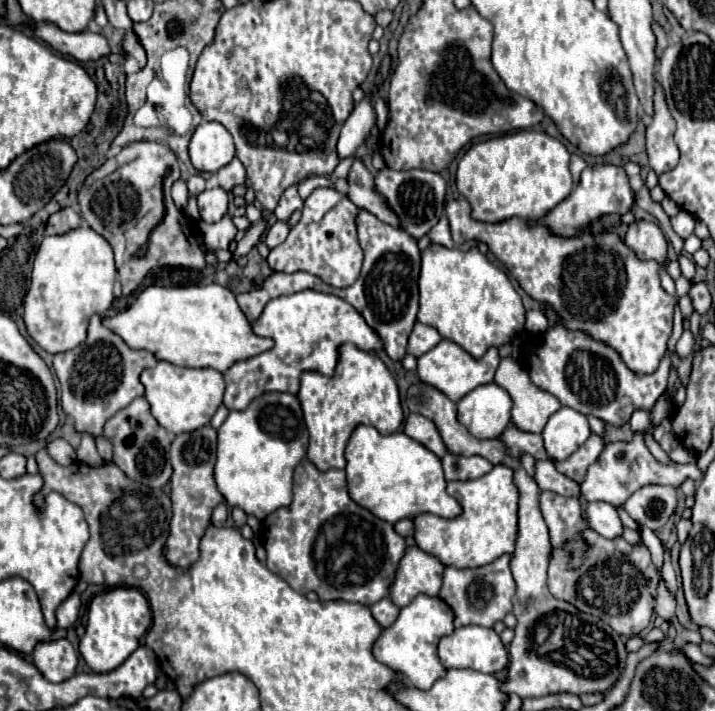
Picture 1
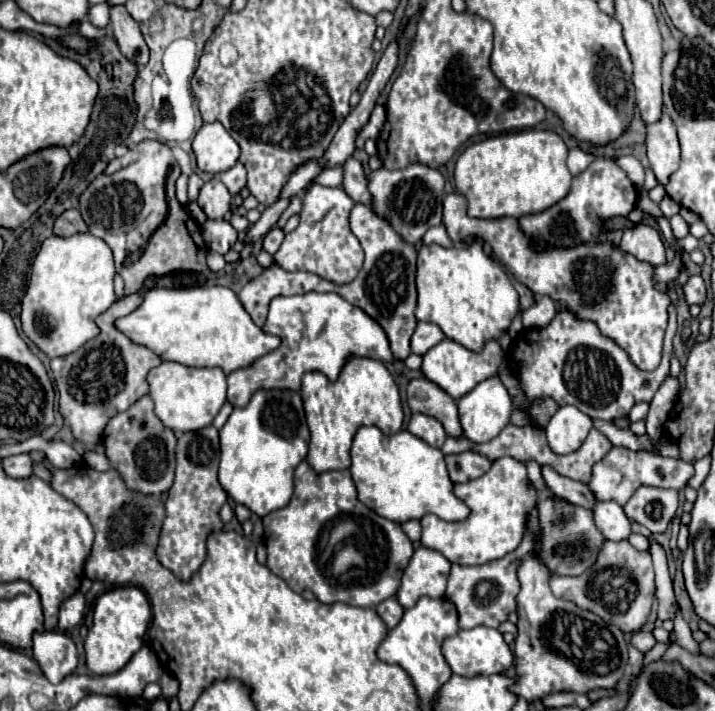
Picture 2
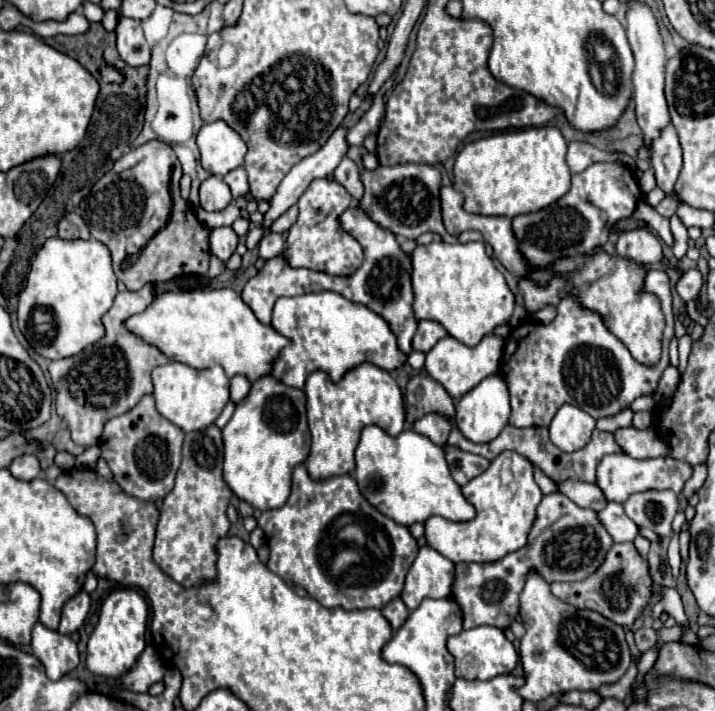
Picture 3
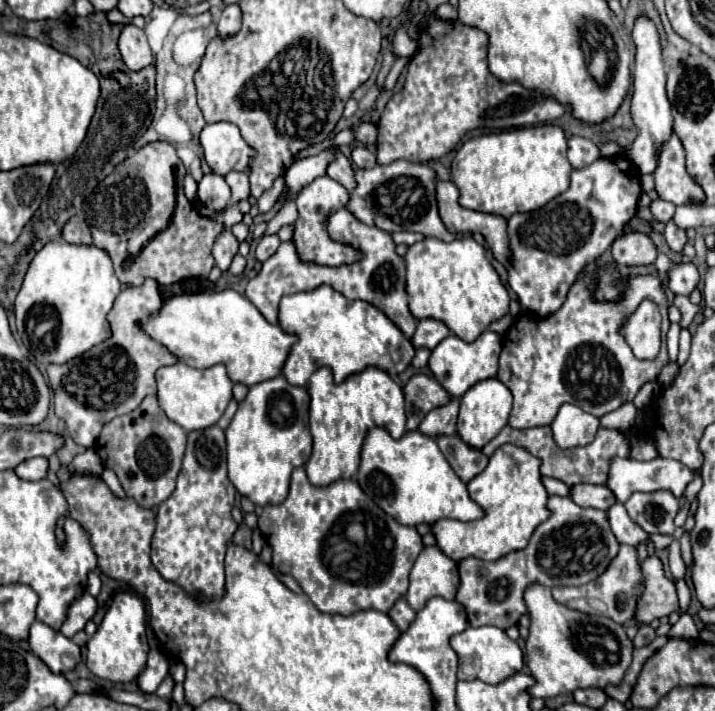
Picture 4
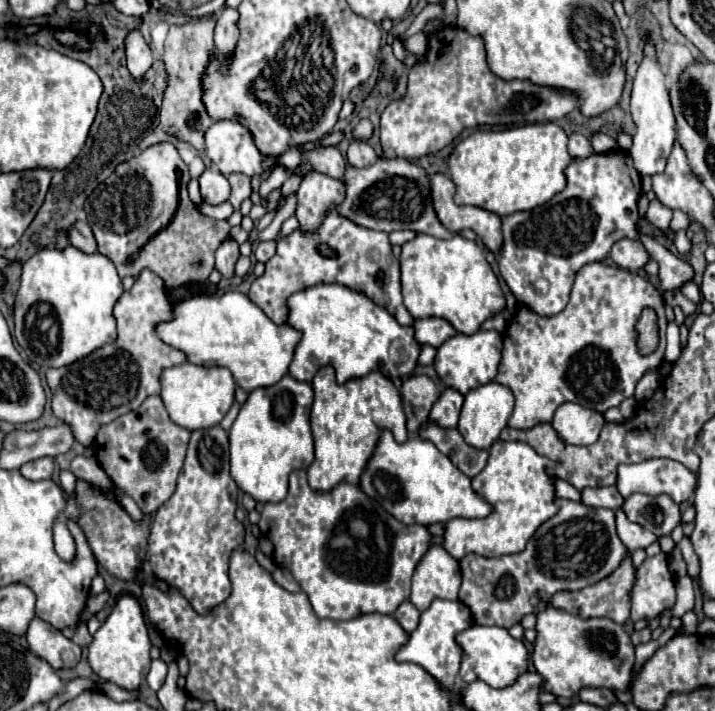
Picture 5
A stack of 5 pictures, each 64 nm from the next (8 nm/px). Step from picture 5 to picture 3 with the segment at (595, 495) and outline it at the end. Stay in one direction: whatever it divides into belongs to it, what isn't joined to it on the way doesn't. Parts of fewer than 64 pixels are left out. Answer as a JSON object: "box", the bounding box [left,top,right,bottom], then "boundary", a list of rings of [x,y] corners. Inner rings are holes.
{"box":[558,480,608,512],"boundary":[[[566,480],[566,482],[558,484],[558,486],[560,486],[560,494],[568,496],[580,508],[592,508],[592,510],[598,512],[608,504],[604,492],[596,484],[578,482],[578,480]]]}

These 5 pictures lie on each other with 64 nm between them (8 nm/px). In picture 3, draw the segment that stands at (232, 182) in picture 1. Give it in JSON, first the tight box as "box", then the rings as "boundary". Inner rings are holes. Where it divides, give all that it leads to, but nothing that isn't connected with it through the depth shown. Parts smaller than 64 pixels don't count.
{"box":[224,168,250,198],"boundary":[[[236,168],[236,170],[228,172],[224,176],[224,182],[230,186],[234,198],[246,196],[250,192],[250,188],[248,188],[248,176],[246,176],[246,170],[244,168]]]}

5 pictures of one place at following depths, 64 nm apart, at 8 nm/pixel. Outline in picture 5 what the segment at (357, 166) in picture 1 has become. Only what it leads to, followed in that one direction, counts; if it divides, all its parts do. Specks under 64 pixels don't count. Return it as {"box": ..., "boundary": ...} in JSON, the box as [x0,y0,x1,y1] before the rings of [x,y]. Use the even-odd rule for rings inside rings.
{"box":[296,142,346,180],"boundary":[[[306,142],[306,144],[296,146],[296,148],[304,152],[304,162],[310,164],[316,172],[322,172],[322,174],[328,174],[332,178],[342,180],[346,160],[342,158],[342,154],[334,146],[320,148],[318,142]]]}

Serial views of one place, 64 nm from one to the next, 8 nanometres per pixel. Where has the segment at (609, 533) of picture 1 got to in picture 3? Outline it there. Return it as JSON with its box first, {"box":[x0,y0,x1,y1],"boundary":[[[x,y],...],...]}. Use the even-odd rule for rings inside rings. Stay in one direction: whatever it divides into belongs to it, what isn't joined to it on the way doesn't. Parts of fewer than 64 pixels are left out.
{"box":[598,502,640,542],"boundary":[[[610,502],[604,510],[598,512],[598,516],[600,522],[608,528],[614,542],[634,542],[634,538],[640,534],[638,526],[632,520],[628,520],[622,504]]]}

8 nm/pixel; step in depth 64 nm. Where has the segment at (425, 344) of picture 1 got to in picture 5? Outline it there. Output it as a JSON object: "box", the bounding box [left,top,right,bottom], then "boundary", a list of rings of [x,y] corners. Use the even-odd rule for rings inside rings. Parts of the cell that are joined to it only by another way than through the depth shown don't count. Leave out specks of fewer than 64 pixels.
{"box":[414,318,458,348],"boundary":[[[422,318],[414,322],[414,328],[416,328],[416,340],[420,344],[430,344],[434,348],[438,348],[440,344],[458,334],[454,326],[448,324],[448,320],[444,318]]]}

